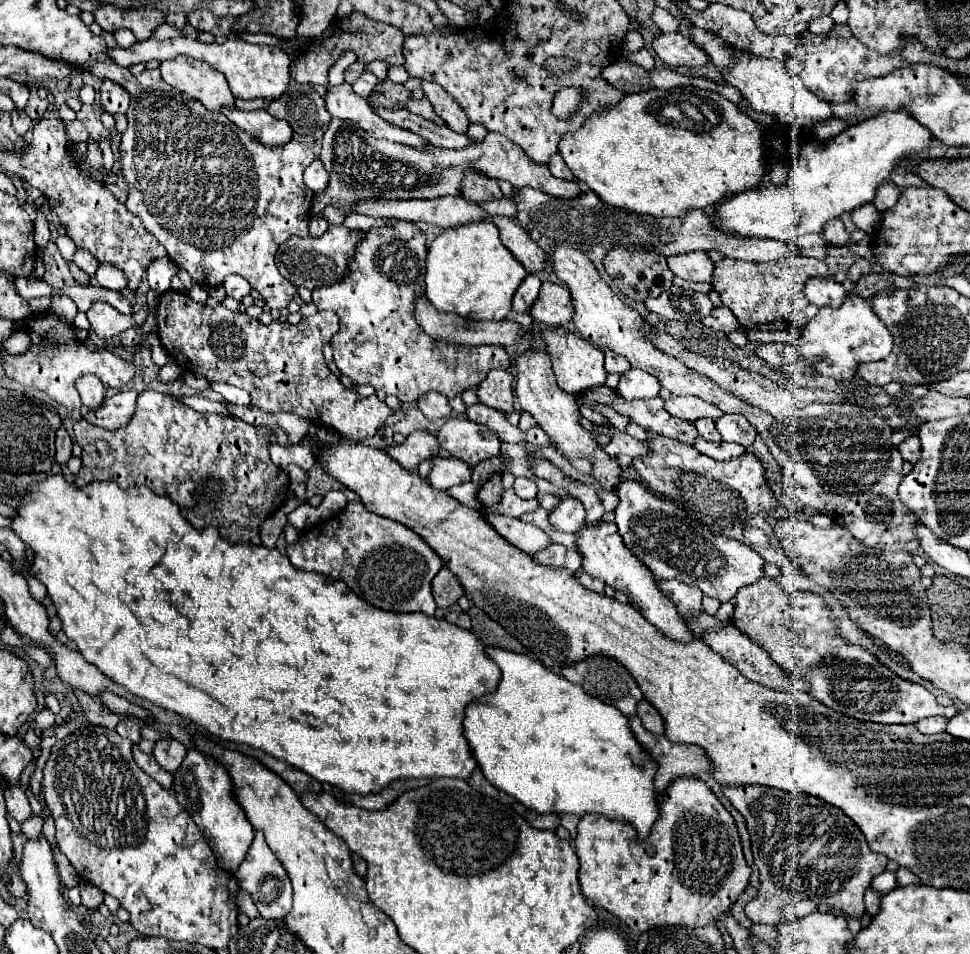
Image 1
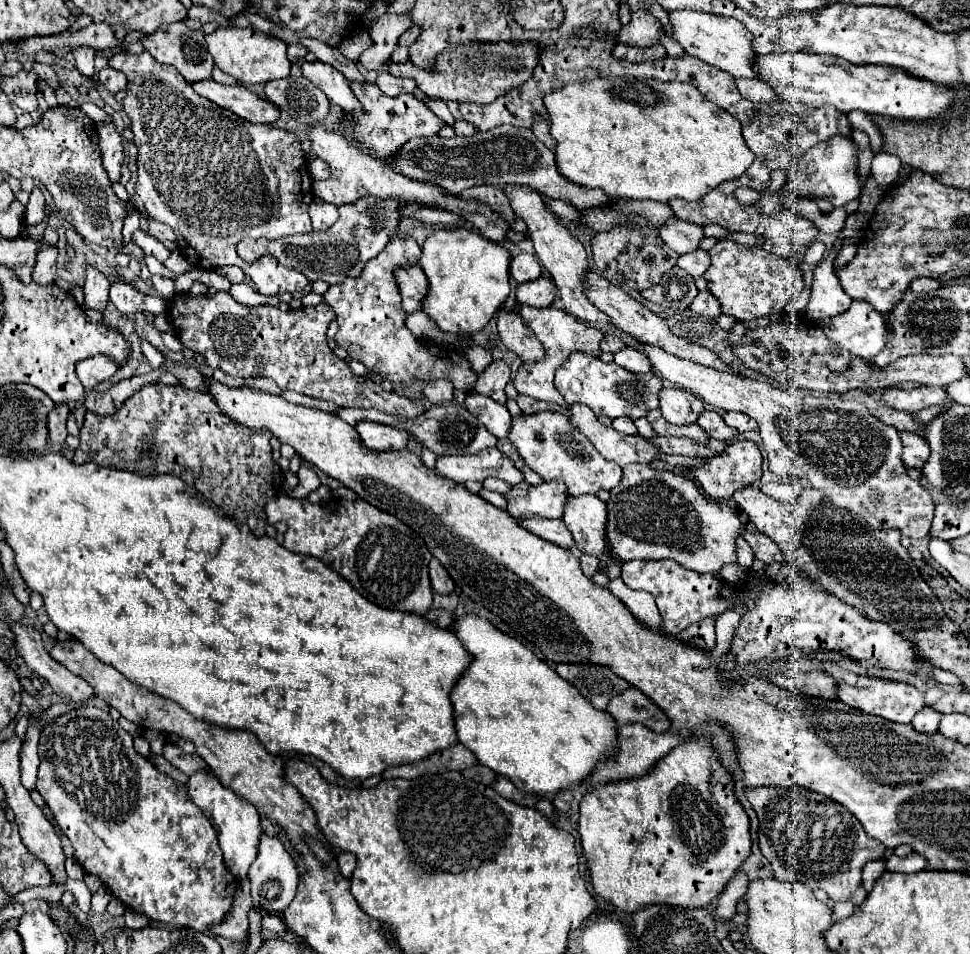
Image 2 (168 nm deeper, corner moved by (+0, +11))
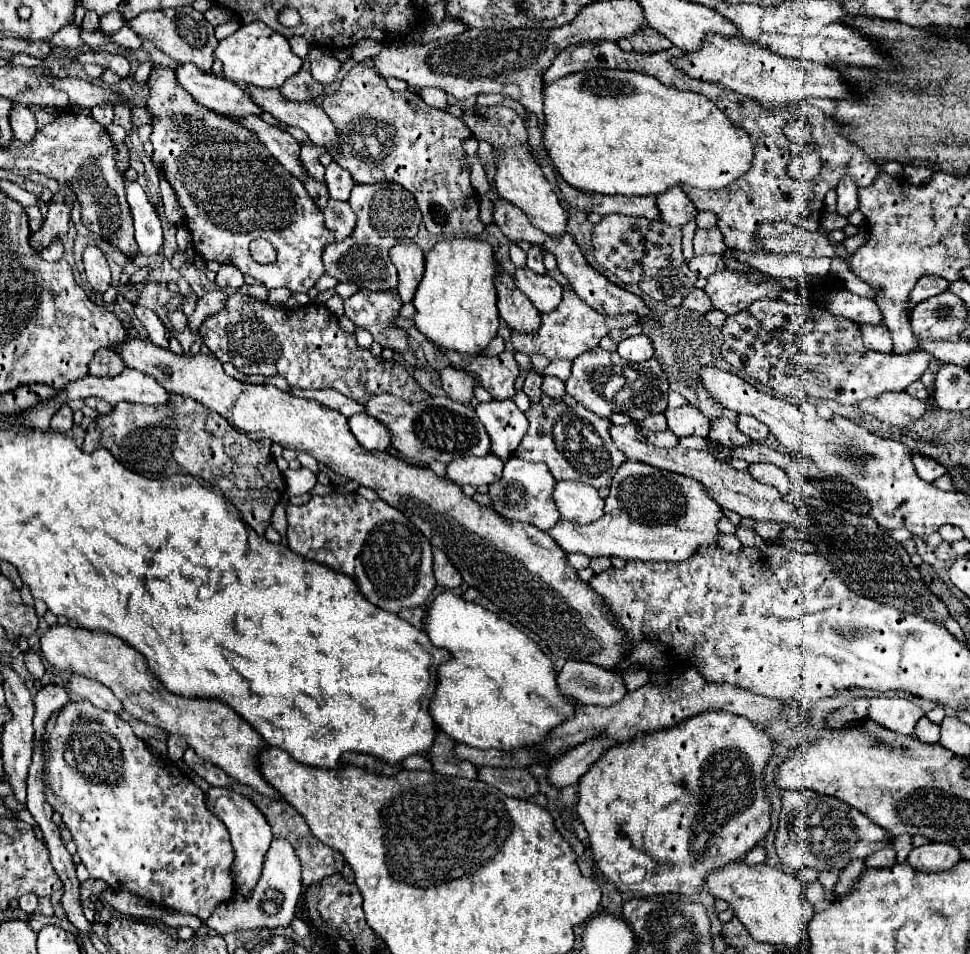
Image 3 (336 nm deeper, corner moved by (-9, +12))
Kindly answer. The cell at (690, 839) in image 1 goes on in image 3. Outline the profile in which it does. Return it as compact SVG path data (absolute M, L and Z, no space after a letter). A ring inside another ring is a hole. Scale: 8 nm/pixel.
M702 712L698 716L688 718L686 722L668 728L668 730L660 730L656 734L642 734L642 736L634 736L632 740L618 744L614 748L610 748L588 772L586 776L580 780L580 800L578 800L578 816L586 826L588 832L588 840L594 852L594 860L596 866L604 872L604 876L622 892L628 892L630 888L624 886L620 882L620 874L640 866L646 870L646 878L644 882L640 882L638 886L632 888L634 896L654 896L654 894L698 894L704 890L706 884L706 874L710 874L710 870L722 870L722 866L728 866L730 862L738 862L744 858L744 854L748 850L752 850L768 832L770 828L770 802L768 796L764 792L764 782L762 782L762 770L768 762L768 758L772 756L772 748L774 742L768 738L768 734L760 728L756 728L750 720L742 718L742 716L734 716L728 712Z

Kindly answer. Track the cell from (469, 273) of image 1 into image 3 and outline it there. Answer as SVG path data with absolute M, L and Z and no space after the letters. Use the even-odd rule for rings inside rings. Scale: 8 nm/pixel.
M444 238L436 242L426 254L426 272L414 294L416 328L428 340L440 344L440 350L480 354L498 330L496 278L500 274L500 262L490 242L478 238Z

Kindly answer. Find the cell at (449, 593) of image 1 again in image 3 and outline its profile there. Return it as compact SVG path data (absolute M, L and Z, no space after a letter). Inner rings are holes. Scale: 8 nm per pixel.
M434 548L434 574L440 586L454 590L462 584L462 576L458 574L458 570L452 566L452 562L446 558L446 554L442 554L442 550Z

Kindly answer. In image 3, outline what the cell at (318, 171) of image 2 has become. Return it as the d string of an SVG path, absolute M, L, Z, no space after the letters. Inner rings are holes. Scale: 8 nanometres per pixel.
M332 162L330 166L326 166L326 182L328 182L328 190L330 190L332 198L348 200L350 190L354 186L354 180L348 170L344 170L336 162Z

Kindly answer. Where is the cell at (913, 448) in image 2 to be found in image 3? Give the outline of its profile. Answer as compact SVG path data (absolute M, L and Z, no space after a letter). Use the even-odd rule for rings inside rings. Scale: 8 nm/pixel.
M912 454L912 462L916 466L918 476L926 482L932 482L934 478L946 474L946 466L942 466L940 462L934 462L932 458L926 458L924 454Z

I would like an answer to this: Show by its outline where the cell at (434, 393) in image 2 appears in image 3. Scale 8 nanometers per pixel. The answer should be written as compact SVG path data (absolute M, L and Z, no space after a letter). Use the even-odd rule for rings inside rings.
M448 366L448 368L440 370L440 382L442 382L442 388L448 398L462 402L462 404L468 404L472 400L474 380L468 374Z

